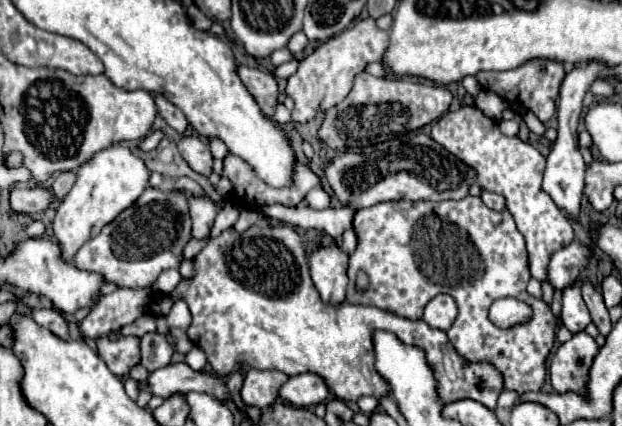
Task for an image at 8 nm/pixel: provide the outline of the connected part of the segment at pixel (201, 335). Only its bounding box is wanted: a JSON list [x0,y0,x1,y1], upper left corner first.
[150,225,504,409]

